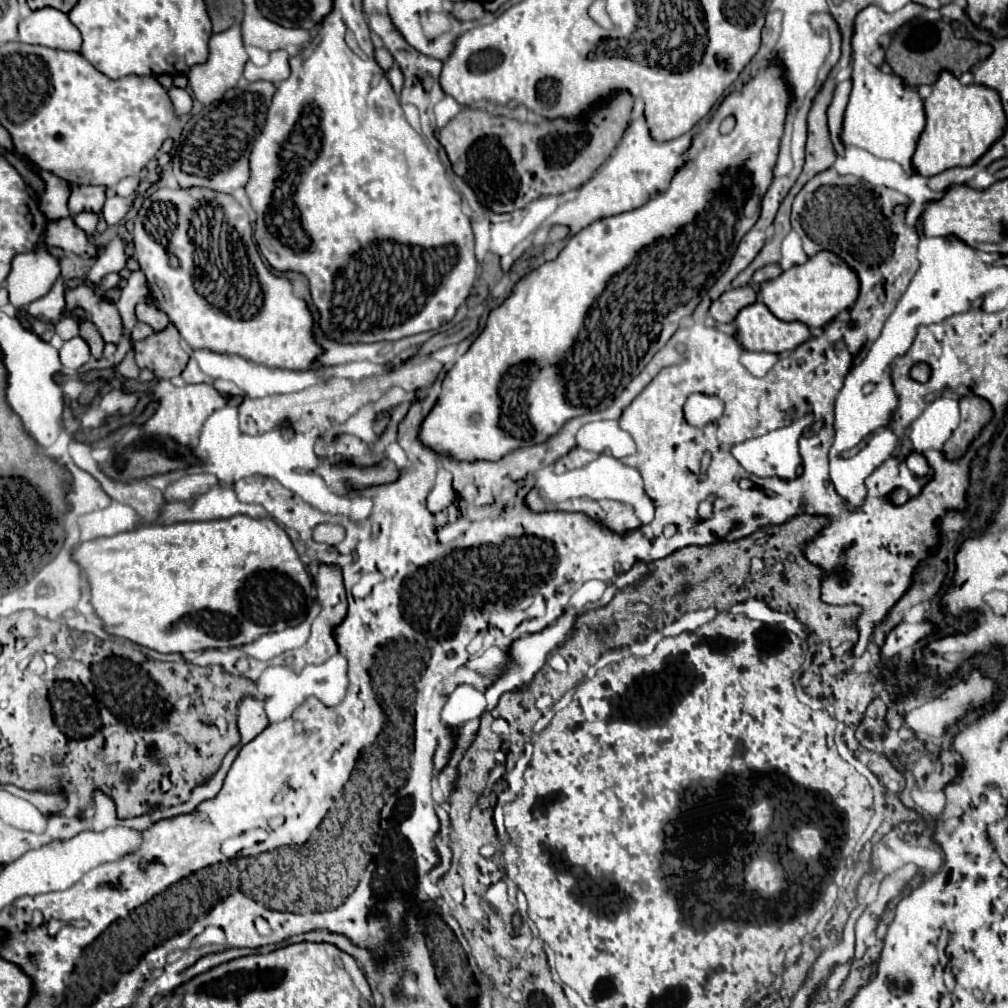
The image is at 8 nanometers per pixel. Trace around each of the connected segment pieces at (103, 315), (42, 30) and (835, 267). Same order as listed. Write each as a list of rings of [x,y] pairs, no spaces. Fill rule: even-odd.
[[[81,284],[77,288],[65,288],[65,312],[63,316],[71,316],[75,308],[85,310],[85,318],[95,324],[105,342],[119,344],[123,338],[123,322],[119,310],[113,302],[99,296],[91,286]]]
[[[39,8],[31,16],[23,18],[19,22],[19,40],[25,44],[41,44],[47,48],[57,48],[57,50],[79,50],[81,48],[79,30],[69,22],[67,14],[55,8]]]
[[[819,252],[805,264],[785,270],[779,278],[767,280],[759,288],[761,302],[785,322],[803,322],[809,328],[821,328],[831,322],[839,312],[847,310],[859,294],[859,280],[855,272],[833,252]]]

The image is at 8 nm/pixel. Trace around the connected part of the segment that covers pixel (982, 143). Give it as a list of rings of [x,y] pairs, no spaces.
[[[941,72],[933,88],[920,86],[918,93],[925,99],[925,128],[917,140],[911,166],[923,176],[935,176],[953,166],[971,166],[1003,134],[1005,112],[997,92],[987,86],[963,86],[951,72]]]

